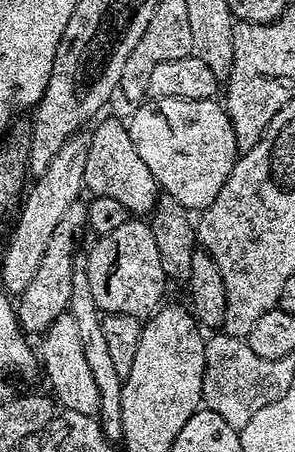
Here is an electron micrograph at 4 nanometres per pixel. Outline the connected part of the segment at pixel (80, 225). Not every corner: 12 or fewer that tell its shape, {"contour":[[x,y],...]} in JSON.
{"contour":[[87,201],[57,222],[32,282],[19,326],[42,335],[68,312]]}

